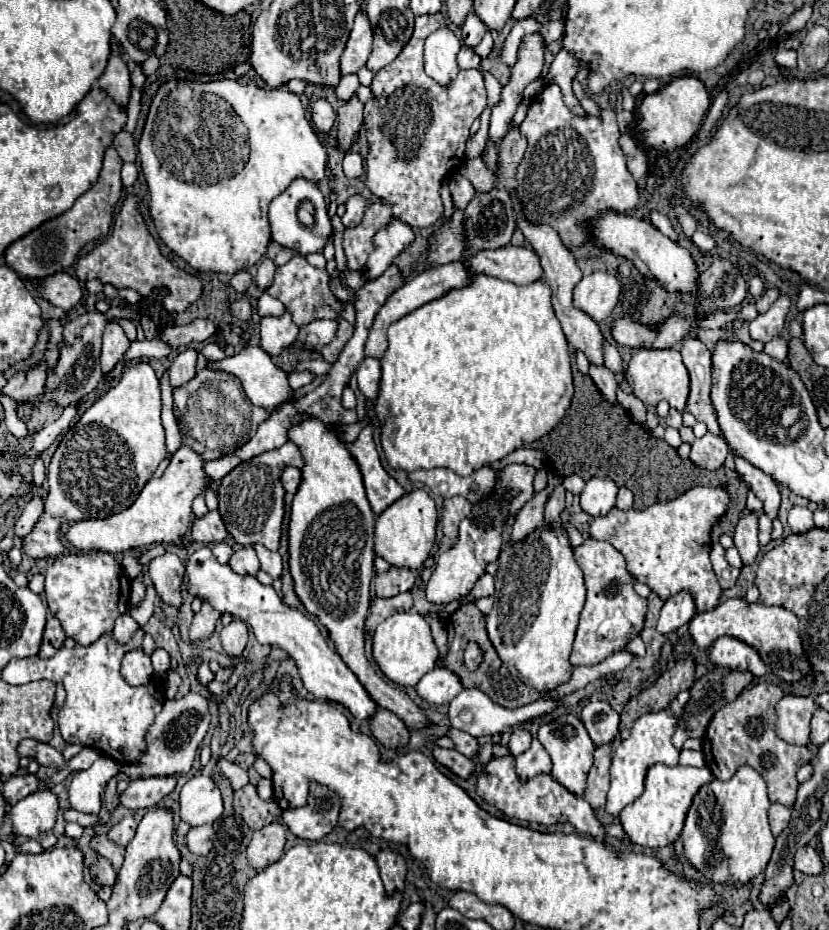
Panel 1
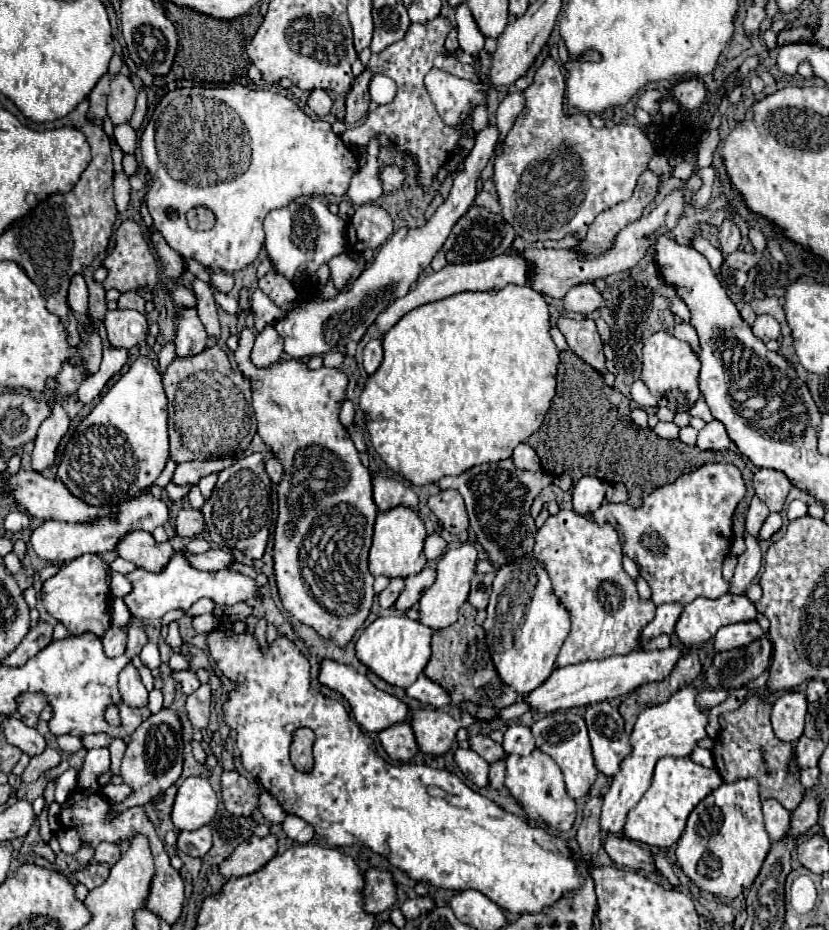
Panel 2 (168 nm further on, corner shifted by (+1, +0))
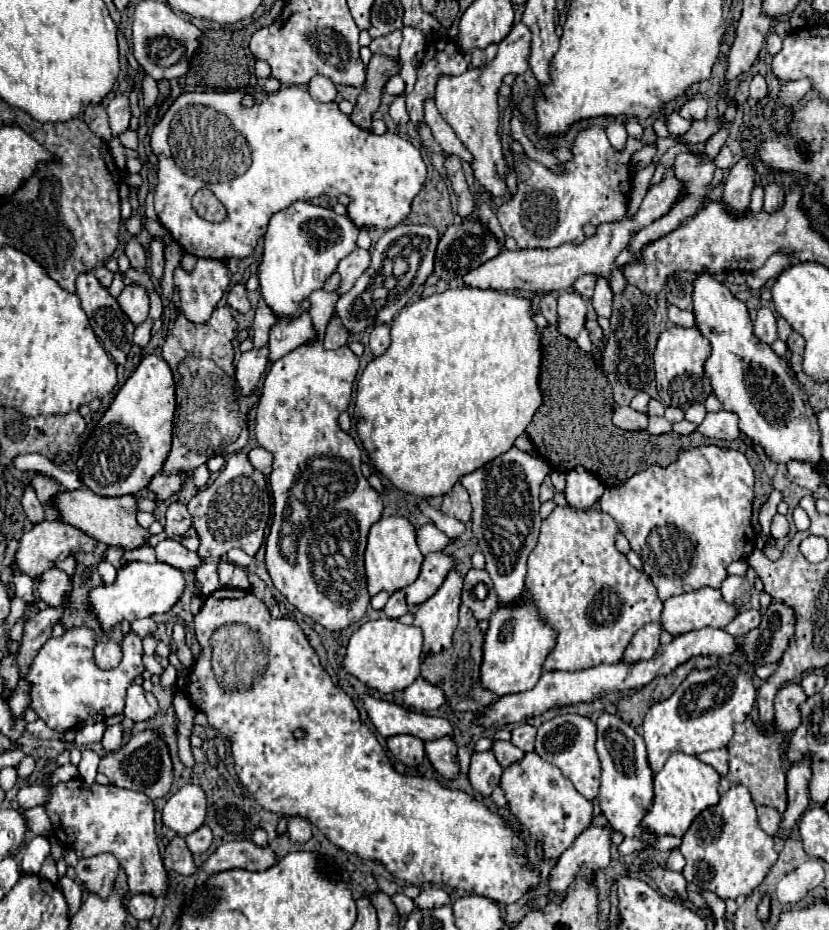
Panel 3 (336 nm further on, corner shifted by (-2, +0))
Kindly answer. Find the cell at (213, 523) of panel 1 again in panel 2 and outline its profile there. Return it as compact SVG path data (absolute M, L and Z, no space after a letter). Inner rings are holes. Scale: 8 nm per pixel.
M195 509L179 511L175 525L177 525L177 533L181 537L189 537L189 539L193 539L205 531L205 519L203 519L201 511L195 511Z

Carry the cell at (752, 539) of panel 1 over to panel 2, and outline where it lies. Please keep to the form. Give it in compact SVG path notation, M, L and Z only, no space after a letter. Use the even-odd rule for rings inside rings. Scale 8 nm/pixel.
M745 533L745 553L737 557L737 567L735 575L731 579L731 593L745 593L753 577L759 573L761 567L761 549L759 549L759 539Z

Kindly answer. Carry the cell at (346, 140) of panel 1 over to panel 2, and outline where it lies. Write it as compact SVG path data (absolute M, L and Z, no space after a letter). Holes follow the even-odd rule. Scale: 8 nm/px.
M363 71L351 91L347 93L347 101L345 101L345 123L357 123L359 119L363 119L367 115L367 109L369 109L369 79L371 79L371 71Z

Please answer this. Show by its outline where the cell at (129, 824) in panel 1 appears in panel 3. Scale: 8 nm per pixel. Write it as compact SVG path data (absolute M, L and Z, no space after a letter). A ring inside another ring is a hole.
M104 853L104 855L80 859L76 865L76 879L86 887L88 893L106 899L114 889L118 869L120 865L116 863L116 857Z

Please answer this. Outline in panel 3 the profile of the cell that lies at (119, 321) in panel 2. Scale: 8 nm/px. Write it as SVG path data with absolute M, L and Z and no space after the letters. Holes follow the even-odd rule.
M128 285L122 289L118 303L122 307L122 311L132 319L134 325L140 325L146 317L148 317L148 309L150 309L150 299L144 287L140 285Z

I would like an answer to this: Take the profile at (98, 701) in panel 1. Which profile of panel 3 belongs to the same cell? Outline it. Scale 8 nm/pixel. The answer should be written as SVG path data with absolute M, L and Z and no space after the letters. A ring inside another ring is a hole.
M88 627L70 629L62 637L50 637L38 651L28 681L32 683L32 709L54 731L78 731L86 723L98 723L124 711L124 697L130 683L144 673L142 643L138 635L130 633L122 641L120 667L100 671L94 663L96 635Z

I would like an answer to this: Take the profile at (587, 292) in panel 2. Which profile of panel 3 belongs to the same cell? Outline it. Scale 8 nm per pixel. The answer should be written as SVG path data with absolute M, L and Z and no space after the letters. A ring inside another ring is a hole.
M566 291L558 295L558 331L568 337L576 339L580 329L586 321L586 301L582 295L574 291Z

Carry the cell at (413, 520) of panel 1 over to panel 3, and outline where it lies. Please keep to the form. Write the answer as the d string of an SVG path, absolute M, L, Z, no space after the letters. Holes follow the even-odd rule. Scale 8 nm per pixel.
M388 517L380 519L370 527L368 533L368 545L364 551L364 569L366 569L366 587L370 597L374 597L380 591L394 593L410 583L416 581L422 565L422 553L416 545L416 529L410 525L408 519L404 517Z

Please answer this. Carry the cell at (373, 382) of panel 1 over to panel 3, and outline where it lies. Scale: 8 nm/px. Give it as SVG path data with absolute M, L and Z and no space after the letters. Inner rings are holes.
M376 325L370 333L370 349L374 355L382 355L390 345L390 329L388 325Z

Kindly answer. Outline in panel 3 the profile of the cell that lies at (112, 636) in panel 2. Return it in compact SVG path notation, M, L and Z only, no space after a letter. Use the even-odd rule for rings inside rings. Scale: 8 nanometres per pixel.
M102 639L94 647L94 661L104 671L118 667L120 665L120 645L114 643L112 639Z

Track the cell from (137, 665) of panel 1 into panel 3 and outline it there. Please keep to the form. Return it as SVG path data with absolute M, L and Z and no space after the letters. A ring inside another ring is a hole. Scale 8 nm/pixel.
M132 683L132 687L128 687L128 693L126 693L124 715L134 723L140 723L156 717L156 713L158 713L156 697L152 693L146 693L140 685Z

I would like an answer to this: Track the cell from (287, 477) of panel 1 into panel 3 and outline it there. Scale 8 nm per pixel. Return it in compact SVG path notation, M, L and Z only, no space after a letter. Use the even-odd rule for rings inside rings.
M254 447L248 453L248 459L250 459L252 467L258 469L258 471L262 471L264 475L268 475L268 471L272 471L272 453L264 451L262 447Z

